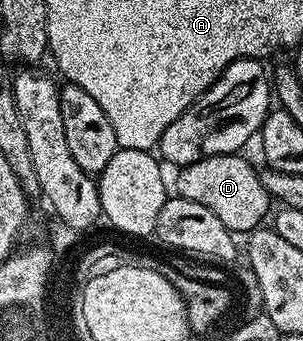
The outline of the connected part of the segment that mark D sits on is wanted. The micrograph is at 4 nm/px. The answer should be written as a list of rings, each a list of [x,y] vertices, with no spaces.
[[[242,153],[213,155],[212,157],[204,157],[192,165],[181,168],[177,172],[177,198],[196,201],[196,205],[204,205],[204,209],[208,209],[211,213],[216,213],[216,217],[220,217],[220,221],[224,221],[224,225],[231,233],[239,233],[238,231],[249,233],[259,230],[265,224],[262,222],[265,219],[267,222],[268,216],[271,214],[272,200],[268,192],[264,189],[259,168],[254,168],[244,156],[245,154]]]

